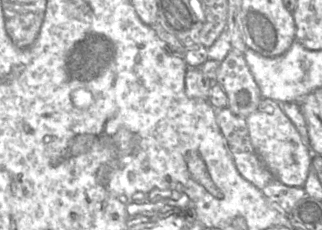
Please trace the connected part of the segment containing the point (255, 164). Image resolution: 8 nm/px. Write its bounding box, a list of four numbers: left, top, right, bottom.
[215,107,306,214]

